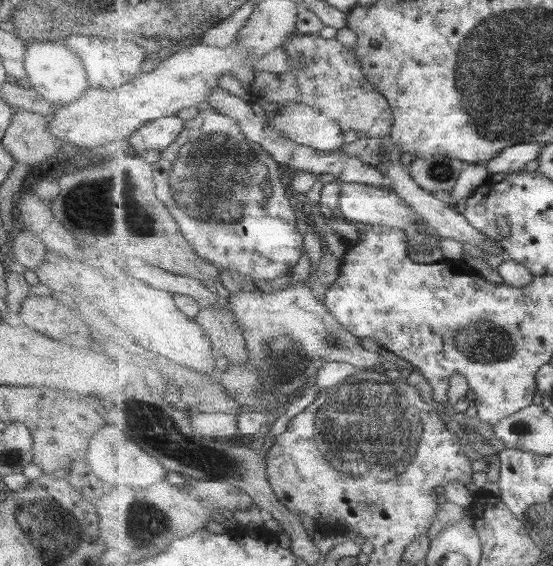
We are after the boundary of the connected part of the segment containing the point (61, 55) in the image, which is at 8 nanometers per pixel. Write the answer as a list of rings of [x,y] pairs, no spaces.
[[[33,40],[27,43],[24,67],[31,87],[39,93],[39,97],[51,103],[65,105],[74,102],[89,88],[87,71],[85,71],[81,57],[73,54],[63,44],[51,44],[51,41],[47,40]]]

